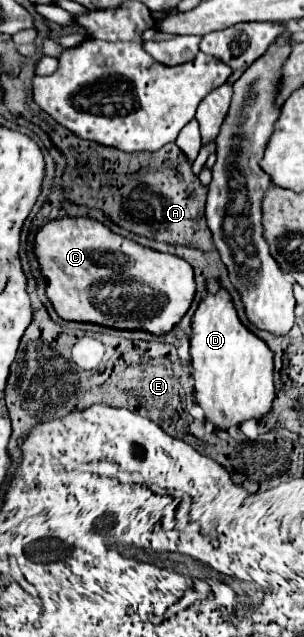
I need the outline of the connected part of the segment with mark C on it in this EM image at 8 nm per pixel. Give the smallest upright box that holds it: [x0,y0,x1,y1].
[34,217,196,335]

